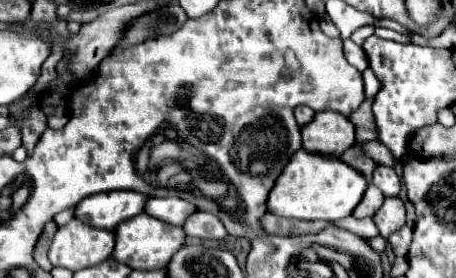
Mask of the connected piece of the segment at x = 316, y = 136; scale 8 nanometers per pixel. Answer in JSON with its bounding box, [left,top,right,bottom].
[302,112,354,158]

